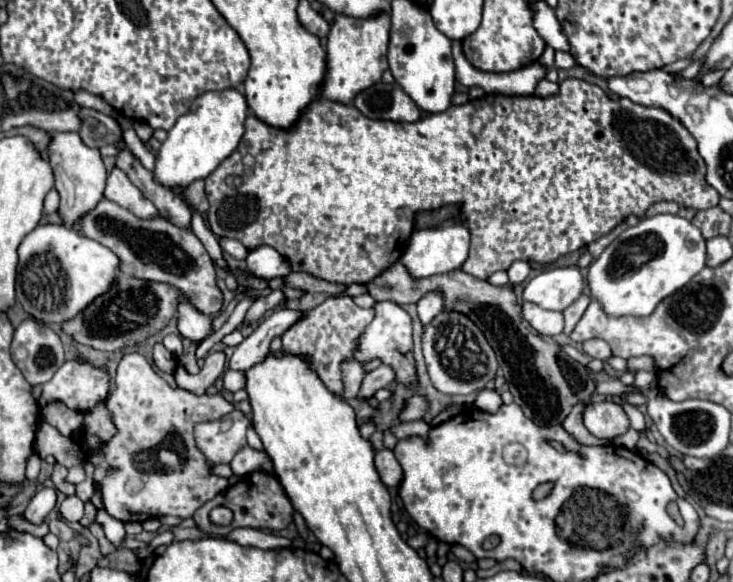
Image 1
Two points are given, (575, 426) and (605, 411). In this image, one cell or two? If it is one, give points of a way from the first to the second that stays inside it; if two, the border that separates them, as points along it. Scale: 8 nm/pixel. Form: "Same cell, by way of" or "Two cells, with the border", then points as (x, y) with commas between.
Two cells, with the border (588, 402), (586, 409), (583, 413), (584, 426), (586, 426), (590, 434), (593, 434), (594, 436), (596, 436), (596, 438), (607, 440), (607, 443)

